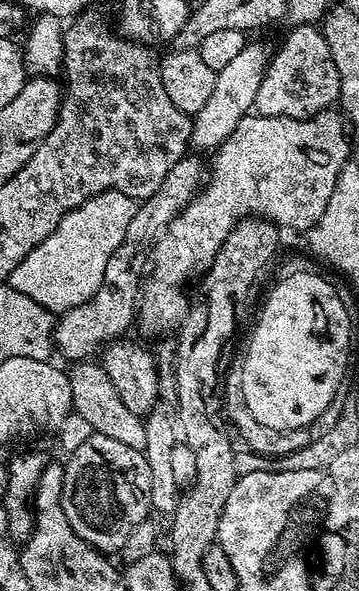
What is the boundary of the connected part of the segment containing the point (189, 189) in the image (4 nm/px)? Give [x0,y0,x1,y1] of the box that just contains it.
[54,153,207,363]

